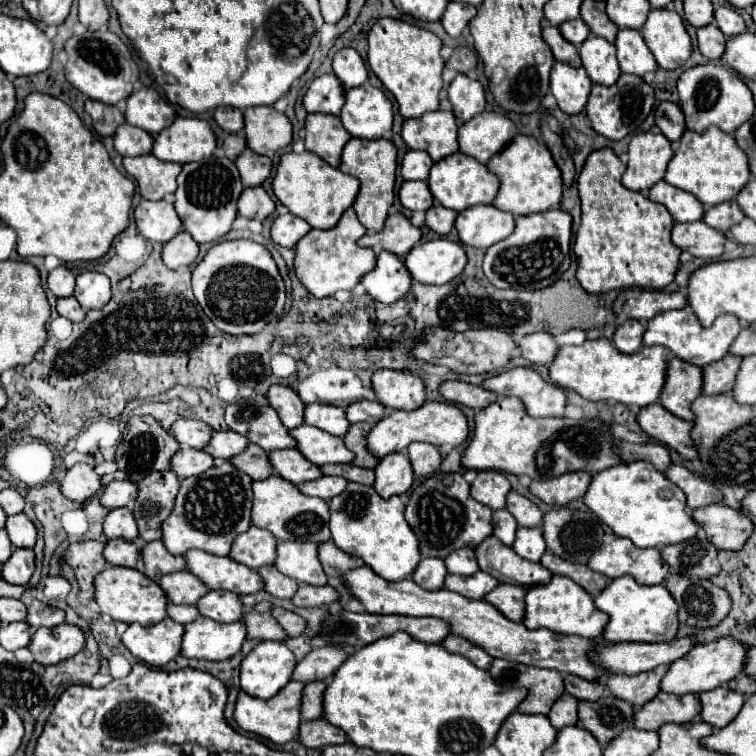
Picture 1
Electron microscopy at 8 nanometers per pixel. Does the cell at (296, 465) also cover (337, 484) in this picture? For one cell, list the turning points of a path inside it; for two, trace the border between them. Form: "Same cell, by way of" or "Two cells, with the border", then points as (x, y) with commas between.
Two cells, with the border (299, 486), (302, 486), (304, 483), (307, 483), (308, 481), (318, 480), (320, 479), (320, 477), (325, 476)

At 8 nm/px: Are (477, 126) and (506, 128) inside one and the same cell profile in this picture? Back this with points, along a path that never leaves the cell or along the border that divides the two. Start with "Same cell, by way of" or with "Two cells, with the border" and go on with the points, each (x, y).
Same cell, by way of (492, 123)

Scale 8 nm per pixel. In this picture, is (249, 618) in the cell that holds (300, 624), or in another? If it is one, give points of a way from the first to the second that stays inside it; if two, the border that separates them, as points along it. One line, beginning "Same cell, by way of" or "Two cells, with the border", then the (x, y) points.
Two cells, with the border (274, 607), (273, 614), (275, 620), (282, 625), (291, 638)

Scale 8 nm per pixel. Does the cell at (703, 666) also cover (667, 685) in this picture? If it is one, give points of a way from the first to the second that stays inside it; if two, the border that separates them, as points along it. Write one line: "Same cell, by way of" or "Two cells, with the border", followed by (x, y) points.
Same cell, by way of (685, 674)

